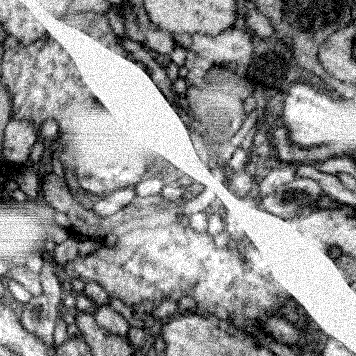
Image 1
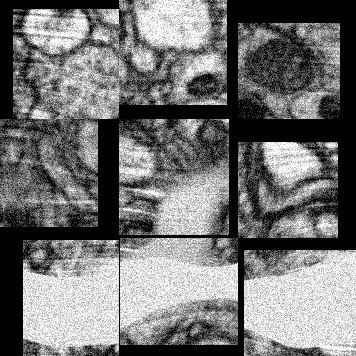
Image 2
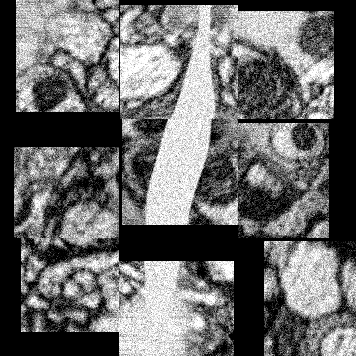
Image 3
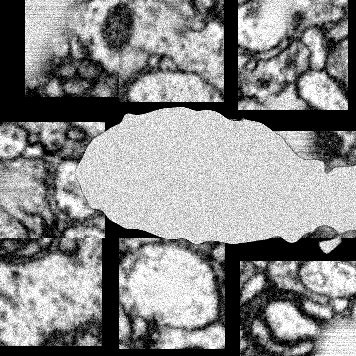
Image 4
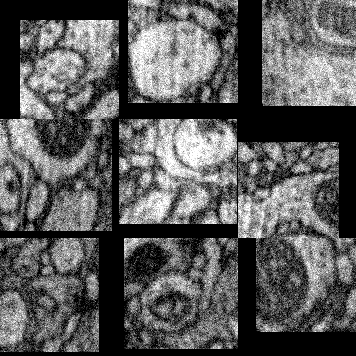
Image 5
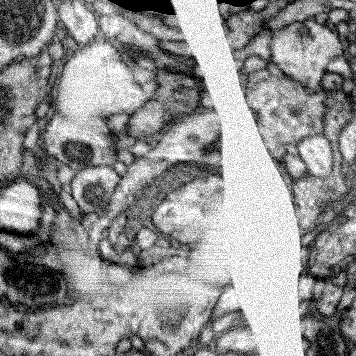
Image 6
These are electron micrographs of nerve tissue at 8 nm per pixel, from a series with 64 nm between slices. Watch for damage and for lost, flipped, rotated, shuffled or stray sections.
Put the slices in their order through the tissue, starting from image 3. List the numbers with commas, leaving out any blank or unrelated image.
3, 2, 1, 6, 4, 5

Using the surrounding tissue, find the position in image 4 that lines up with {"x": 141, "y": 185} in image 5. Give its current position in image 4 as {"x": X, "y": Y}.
{"x": 320, "y": 58}

